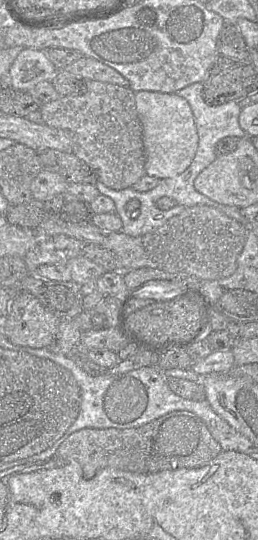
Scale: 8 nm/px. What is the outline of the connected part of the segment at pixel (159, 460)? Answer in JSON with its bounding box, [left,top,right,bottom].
[53,410,222,479]

